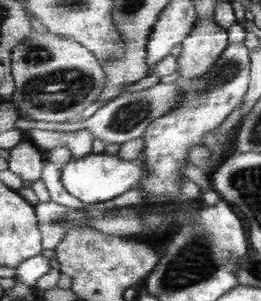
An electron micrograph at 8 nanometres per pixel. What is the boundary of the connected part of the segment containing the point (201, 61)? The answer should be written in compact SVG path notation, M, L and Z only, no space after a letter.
M214 18L200 19L194 33L184 42L183 52L179 56L182 78L194 80L204 77L215 68L230 46L228 29L219 26Z

